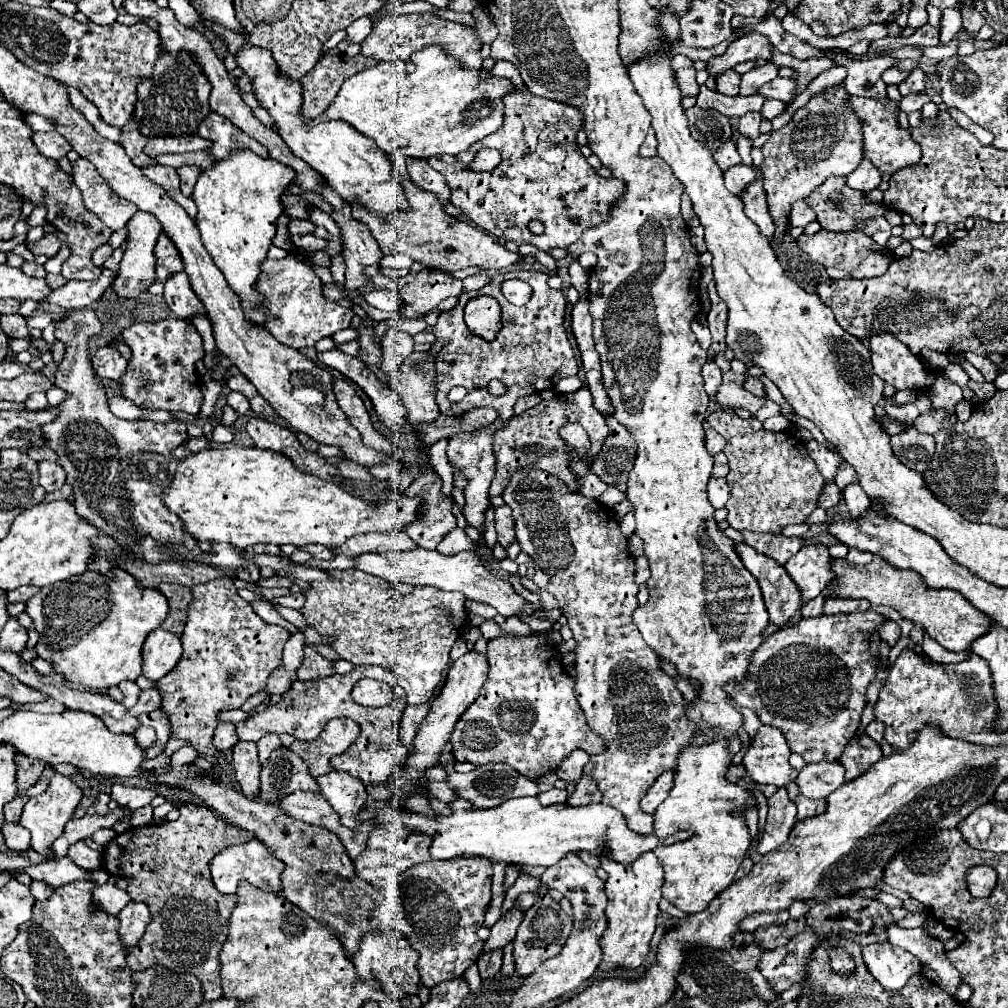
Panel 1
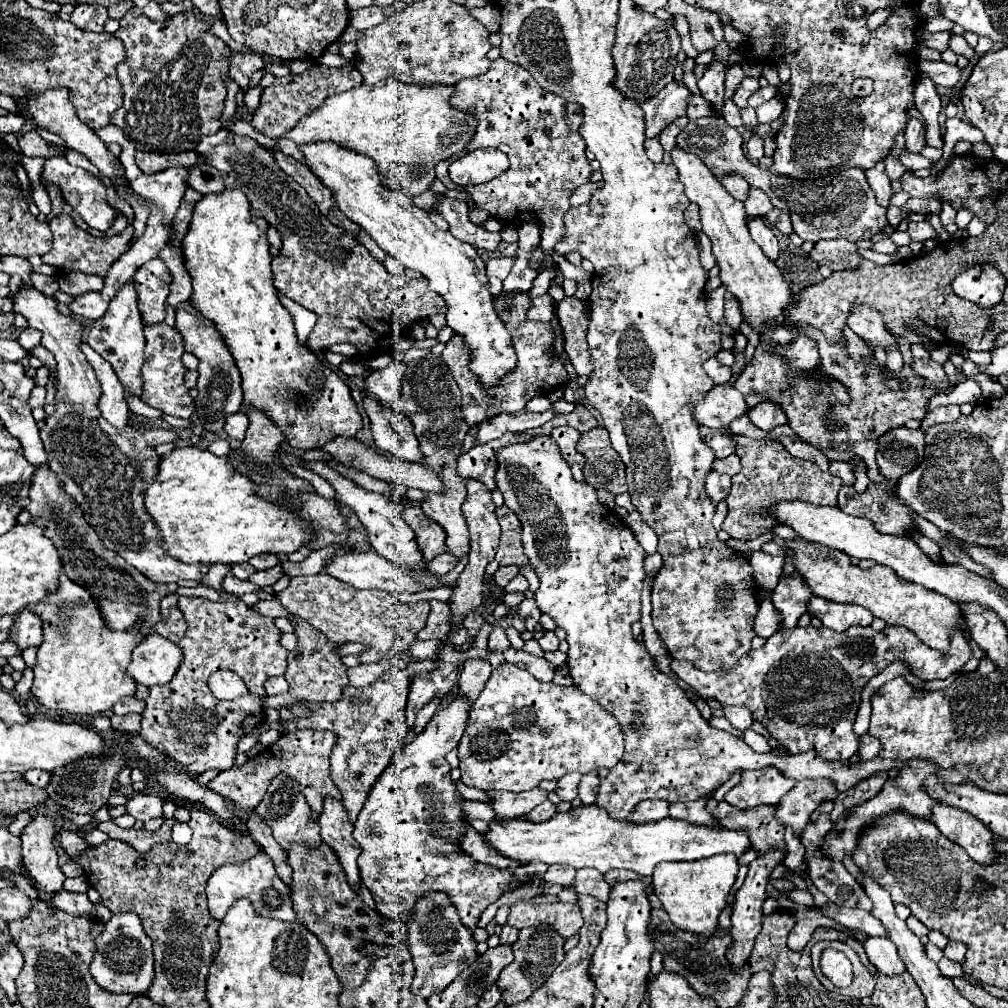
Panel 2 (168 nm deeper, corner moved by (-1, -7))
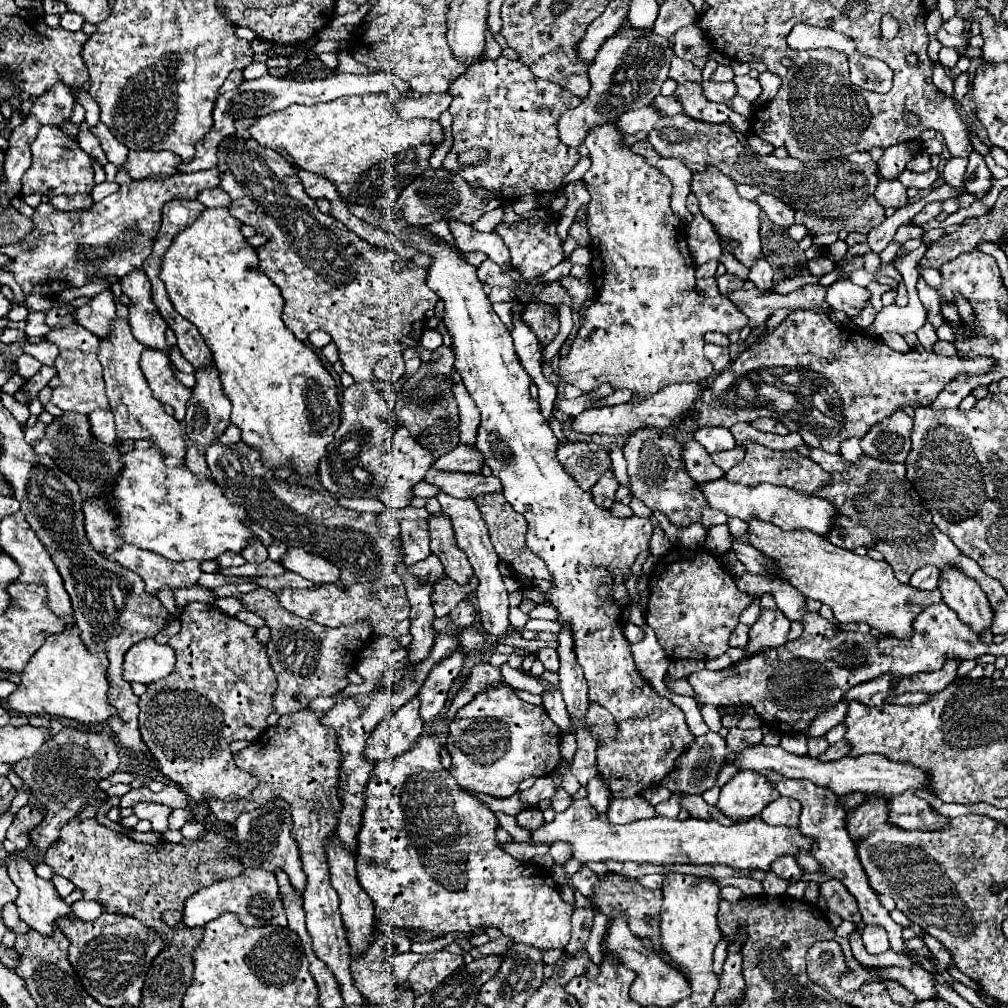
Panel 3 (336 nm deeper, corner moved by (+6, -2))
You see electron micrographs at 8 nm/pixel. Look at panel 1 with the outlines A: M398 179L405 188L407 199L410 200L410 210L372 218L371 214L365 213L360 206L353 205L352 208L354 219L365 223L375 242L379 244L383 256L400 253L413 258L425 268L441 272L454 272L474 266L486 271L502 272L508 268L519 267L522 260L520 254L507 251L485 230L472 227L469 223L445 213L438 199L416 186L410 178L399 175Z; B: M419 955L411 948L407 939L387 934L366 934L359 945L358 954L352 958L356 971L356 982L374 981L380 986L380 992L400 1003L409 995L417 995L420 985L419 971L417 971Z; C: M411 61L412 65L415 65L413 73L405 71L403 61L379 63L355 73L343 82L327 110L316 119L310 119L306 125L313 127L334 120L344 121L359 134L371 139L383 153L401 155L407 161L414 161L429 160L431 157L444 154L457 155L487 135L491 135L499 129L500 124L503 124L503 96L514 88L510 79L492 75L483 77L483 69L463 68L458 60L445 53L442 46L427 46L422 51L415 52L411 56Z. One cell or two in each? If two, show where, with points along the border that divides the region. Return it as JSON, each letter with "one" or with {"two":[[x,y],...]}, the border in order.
{"A":"one","B":"one","C":"one"}

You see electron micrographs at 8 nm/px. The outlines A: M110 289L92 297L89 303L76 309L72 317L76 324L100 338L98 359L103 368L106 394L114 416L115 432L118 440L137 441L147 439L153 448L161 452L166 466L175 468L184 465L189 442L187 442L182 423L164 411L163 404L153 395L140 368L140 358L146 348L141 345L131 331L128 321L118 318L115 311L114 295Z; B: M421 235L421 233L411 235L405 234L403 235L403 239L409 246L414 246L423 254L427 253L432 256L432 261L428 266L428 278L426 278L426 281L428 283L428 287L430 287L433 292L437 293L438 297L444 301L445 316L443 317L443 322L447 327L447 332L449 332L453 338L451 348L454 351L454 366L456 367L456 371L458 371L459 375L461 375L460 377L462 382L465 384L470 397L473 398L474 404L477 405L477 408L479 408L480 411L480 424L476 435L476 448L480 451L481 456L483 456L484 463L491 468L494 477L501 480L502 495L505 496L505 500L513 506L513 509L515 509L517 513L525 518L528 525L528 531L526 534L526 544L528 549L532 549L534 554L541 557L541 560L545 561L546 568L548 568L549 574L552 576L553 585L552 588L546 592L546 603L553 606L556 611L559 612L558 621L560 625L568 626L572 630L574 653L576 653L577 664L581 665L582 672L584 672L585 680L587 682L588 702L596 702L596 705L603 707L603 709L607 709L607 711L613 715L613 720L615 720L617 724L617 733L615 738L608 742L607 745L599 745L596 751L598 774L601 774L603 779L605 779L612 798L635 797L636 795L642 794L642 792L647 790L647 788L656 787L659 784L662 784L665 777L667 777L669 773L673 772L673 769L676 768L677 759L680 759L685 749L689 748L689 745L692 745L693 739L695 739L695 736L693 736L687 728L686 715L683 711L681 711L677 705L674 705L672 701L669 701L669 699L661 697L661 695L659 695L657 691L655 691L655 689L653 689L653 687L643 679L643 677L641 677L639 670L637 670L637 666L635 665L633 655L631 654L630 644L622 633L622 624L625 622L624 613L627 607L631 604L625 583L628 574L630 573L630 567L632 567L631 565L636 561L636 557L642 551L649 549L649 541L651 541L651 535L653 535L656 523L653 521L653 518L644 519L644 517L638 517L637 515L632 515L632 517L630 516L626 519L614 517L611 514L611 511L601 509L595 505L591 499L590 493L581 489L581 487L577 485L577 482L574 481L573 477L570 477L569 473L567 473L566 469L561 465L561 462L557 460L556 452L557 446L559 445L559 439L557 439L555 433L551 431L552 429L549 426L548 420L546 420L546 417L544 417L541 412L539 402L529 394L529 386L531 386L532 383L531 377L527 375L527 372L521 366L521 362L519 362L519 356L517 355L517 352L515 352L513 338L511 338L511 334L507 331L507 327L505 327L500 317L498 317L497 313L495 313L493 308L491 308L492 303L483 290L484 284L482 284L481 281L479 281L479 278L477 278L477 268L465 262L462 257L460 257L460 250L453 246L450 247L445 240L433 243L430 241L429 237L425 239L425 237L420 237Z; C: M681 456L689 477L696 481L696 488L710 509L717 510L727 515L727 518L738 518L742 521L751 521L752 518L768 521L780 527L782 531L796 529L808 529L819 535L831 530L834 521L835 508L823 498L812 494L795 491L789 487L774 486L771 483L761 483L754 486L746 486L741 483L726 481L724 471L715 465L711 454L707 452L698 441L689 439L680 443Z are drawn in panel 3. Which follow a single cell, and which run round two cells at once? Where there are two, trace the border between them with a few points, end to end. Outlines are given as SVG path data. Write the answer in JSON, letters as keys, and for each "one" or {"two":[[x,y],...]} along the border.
{"A":{"two":[[117,317],[113,322],[109,335],[100,338]]},"B":"one","C":{"two":[[723,478],[718,477],[715,480],[696,483]]}}

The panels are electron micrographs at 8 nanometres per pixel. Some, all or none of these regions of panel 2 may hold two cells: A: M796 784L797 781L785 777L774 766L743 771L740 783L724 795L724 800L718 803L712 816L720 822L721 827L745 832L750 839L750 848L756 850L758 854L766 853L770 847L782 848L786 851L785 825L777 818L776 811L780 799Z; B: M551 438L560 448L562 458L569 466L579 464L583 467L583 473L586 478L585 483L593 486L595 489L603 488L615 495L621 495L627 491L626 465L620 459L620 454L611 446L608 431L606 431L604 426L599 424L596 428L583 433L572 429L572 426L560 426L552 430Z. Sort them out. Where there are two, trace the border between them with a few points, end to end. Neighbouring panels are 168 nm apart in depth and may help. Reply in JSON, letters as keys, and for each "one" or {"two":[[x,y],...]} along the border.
{"A":{"two":[[723,800],[740,809],[760,804],[776,805]]},"B":{"two":[[581,433],[576,442],[576,448],[584,456],[583,467]]}}

